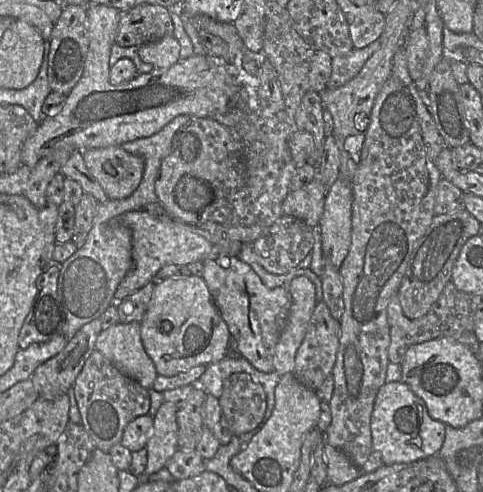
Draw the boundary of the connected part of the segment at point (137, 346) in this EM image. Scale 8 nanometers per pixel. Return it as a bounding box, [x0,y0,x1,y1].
[95,322,158,389]

